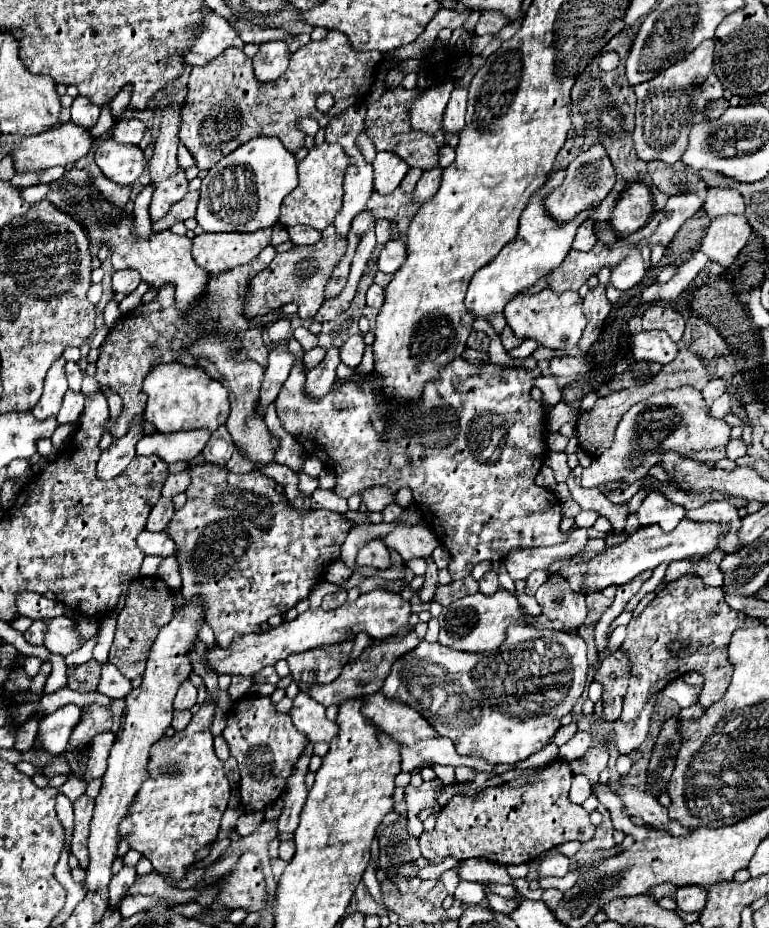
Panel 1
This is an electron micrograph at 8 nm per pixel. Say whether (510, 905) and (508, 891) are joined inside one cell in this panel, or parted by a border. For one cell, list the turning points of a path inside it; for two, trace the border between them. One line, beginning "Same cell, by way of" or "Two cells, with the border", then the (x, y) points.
Two cells, with the border (488, 884), (488, 890), (491, 893), (494, 893), (495, 895), (500, 895), (505, 899), (516, 899), (518, 897)

